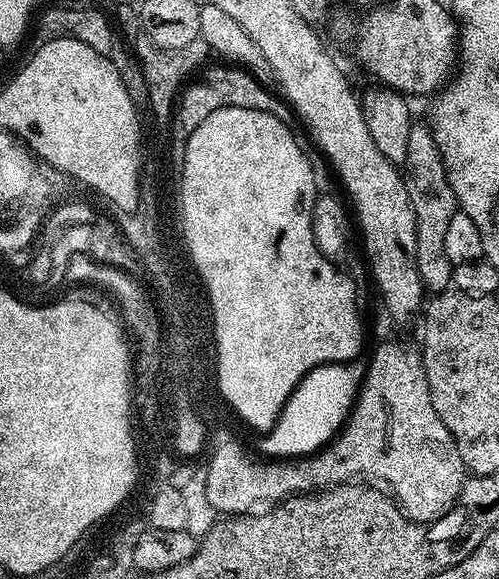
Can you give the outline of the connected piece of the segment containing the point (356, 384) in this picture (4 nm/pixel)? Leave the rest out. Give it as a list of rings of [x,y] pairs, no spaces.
[[[362,359],[353,361],[334,362],[324,364],[306,373],[301,383],[294,388],[292,395],[286,400],[285,406],[278,416],[275,426],[270,434],[261,436],[258,443],[259,452],[270,459],[293,459],[295,457],[309,456],[319,452],[324,446],[334,439],[345,425],[349,413],[362,386],[366,375],[367,362]]]

